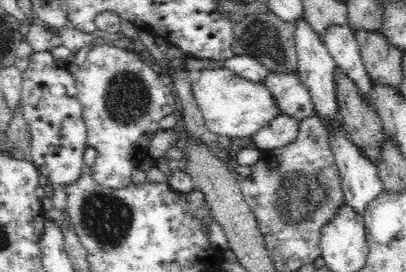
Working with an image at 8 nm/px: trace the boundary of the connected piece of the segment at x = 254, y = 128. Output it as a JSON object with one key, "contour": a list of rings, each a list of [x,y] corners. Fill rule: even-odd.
{"contour":[[[225,66],[217,69],[201,69],[197,73],[197,78],[192,82],[192,96],[201,110],[205,126],[211,132],[230,138],[250,137],[280,114],[278,106],[274,102],[274,97],[263,82],[254,82],[237,76]]]}

